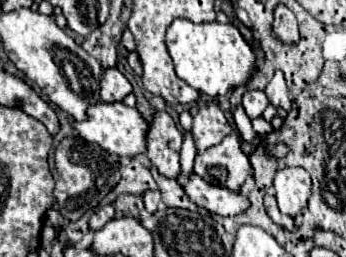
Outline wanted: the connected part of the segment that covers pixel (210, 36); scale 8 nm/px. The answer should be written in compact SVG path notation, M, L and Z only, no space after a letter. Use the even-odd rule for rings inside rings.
M175 19L167 29L167 49L175 63L177 77L211 97L227 95L231 89L247 83L255 63L255 53L245 43L239 29L229 23L221 25L213 21L195 25L187 19Z

